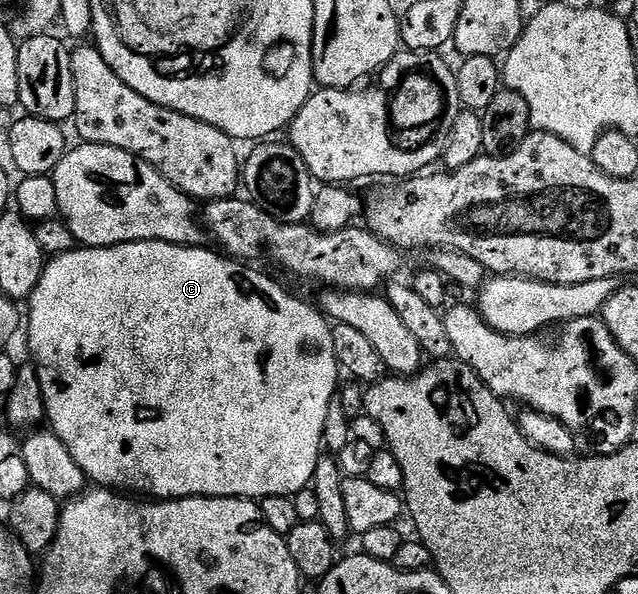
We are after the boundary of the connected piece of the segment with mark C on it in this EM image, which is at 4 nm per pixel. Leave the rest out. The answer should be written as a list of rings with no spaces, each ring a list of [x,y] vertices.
[[[140,241],[139,243],[121,243],[111,247],[84,247],[55,255],[49,260],[40,277],[40,285],[30,295],[28,300],[28,322],[24,327],[24,336],[30,342],[30,355],[35,367],[38,368],[40,377],[40,389],[44,389],[44,405],[46,406],[46,423],[49,430],[53,431],[64,445],[68,445],[68,453],[84,469],[87,480],[91,484],[102,489],[113,489],[119,493],[133,493],[138,497],[153,497],[158,501],[167,499],[253,499],[261,501],[268,497],[280,497],[281,495],[295,496],[307,490],[314,482],[316,465],[318,460],[323,458],[324,444],[322,434],[324,433],[324,421],[328,421],[328,409],[332,401],[339,394],[340,368],[336,361],[336,349],[332,349],[332,327],[325,314],[317,306],[309,307],[302,299],[297,299],[294,295],[289,295],[280,284],[274,279],[269,279],[266,275],[261,275],[258,271],[253,271],[253,266],[239,261],[233,257],[227,257],[217,250],[209,251],[209,246],[181,247],[171,243],[161,243],[160,241]]]

